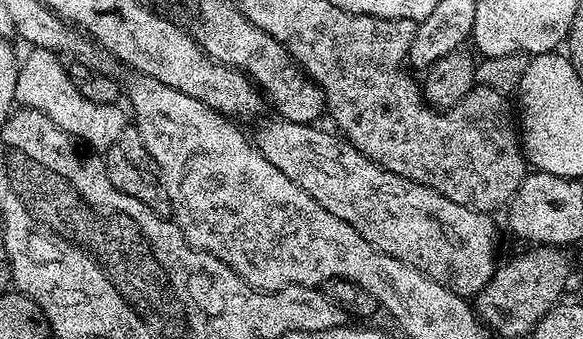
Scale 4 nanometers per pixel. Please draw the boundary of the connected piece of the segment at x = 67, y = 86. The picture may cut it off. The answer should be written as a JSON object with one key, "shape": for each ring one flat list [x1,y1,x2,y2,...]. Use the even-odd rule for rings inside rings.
{"shape":[[35,48,30,53,31,55,27,59,24,57,19,63,16,103,20,107,36,110,49,116,49,120,53,120,64,132,80,143,86,144,92,151,110,150,111,145,129,126,128,115,125,110,125,115,123,115,121,105,99,103,87,99,70,78,64,59,60,55,54,54,52,50]]}

